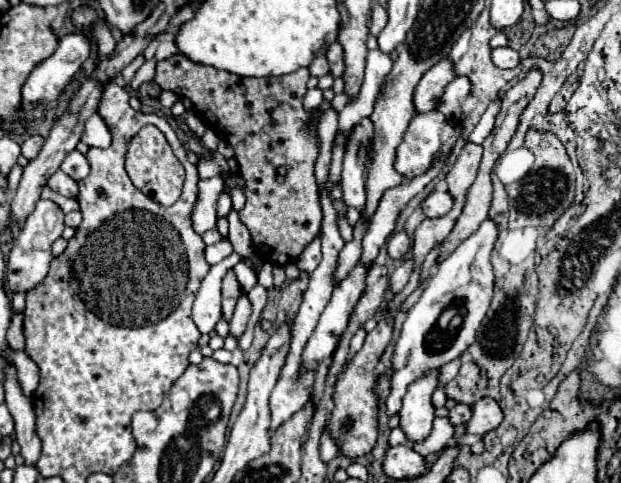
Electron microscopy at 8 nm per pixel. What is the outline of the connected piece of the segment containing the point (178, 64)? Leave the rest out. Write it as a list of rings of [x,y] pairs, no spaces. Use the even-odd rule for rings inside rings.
[[[184,54],[158,62],[154,76],[162,90],[174,90],[180,98],[188,98],[198,112],[212,112],[212,124],[232,144],[240,176],[246,182],[246,204],[238,212],[240,222],[250,230],[252,246],[260,258],[280,266],[296,262],[302,250],[318,236],[322,222],[320,186],[314,176],[320,138],[312,124],[314,112],[302,106],[308,78],[308,68],[284,76],[240,77],[194,64]]]

